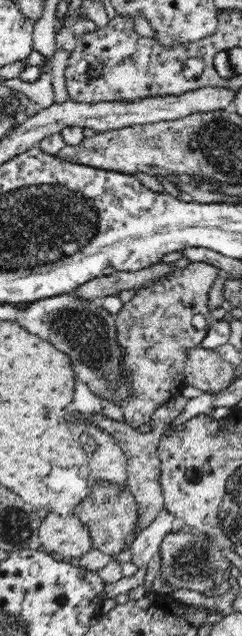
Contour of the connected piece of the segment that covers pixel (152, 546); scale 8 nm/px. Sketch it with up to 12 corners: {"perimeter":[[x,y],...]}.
{"perimeter":[[162,510],[130,544],[131,562],[147,565],[172,529],[174,516]]}

